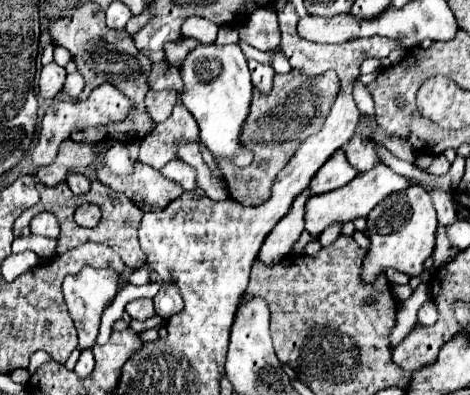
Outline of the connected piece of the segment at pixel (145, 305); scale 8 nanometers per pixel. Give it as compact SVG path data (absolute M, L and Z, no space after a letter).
M135 299L131 303L127 303L125 311L131 315L131 319L139 319L139 321L145 321L149 317L155 315L153 311L153 299Z

